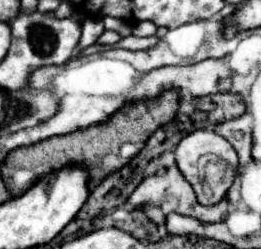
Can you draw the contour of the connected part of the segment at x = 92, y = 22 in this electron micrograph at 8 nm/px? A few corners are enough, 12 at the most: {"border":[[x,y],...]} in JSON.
{"border":[[99,18],[85,20],[77,52],[93,46],[105,26]]}

